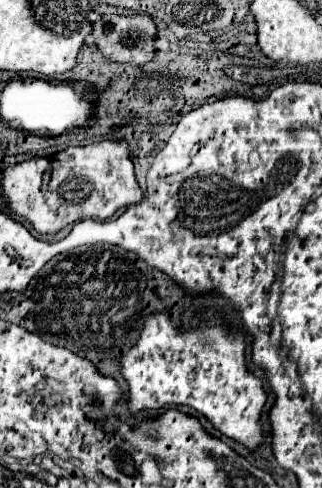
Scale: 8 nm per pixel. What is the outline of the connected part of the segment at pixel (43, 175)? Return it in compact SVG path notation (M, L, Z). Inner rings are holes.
M103 139L85 147L69 147L55 157L31 157L5 167L1 175L1 197L15 215L25 217L41 235L55 235L81 219L109 219L117 209L135 205L143 191L135 179L129 147L121 141Z

